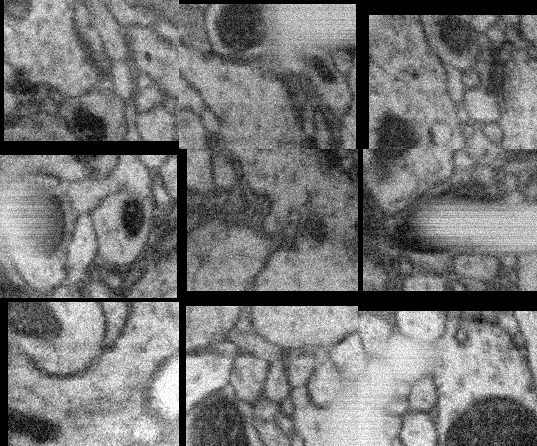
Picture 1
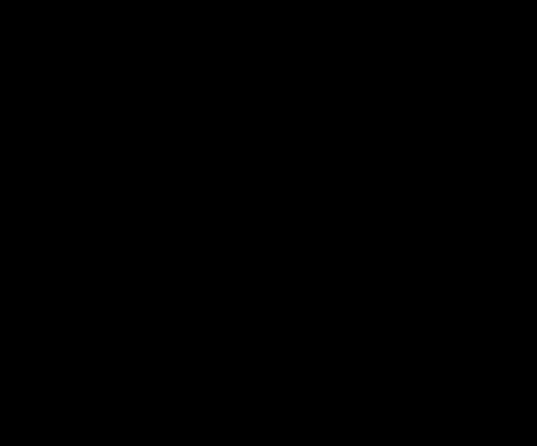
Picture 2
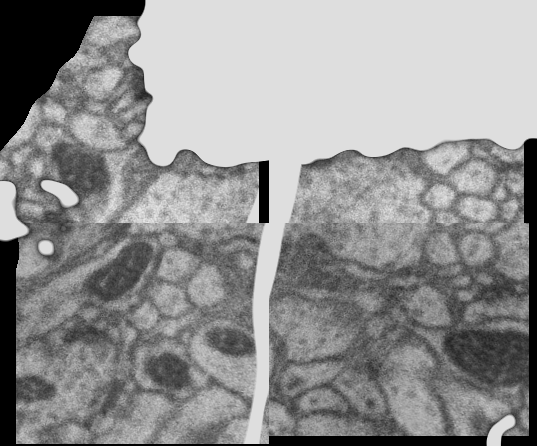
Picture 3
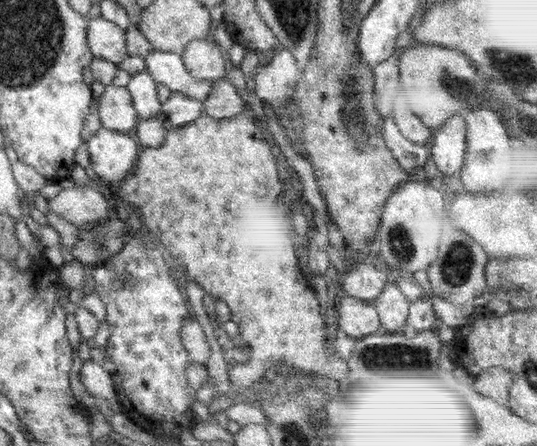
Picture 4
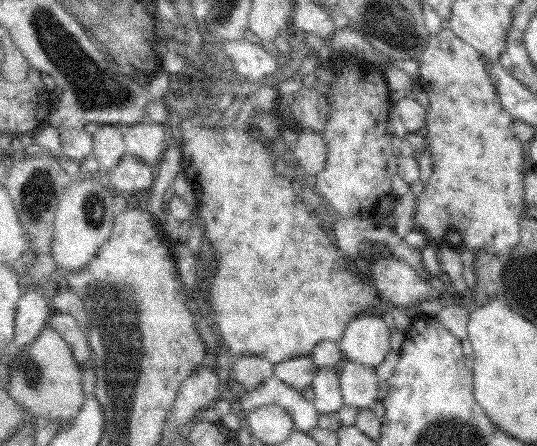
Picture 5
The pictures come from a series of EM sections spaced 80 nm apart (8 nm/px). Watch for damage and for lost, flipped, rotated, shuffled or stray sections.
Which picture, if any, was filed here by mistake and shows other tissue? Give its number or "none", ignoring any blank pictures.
none

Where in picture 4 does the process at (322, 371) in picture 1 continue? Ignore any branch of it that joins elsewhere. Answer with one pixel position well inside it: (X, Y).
(204, 60)

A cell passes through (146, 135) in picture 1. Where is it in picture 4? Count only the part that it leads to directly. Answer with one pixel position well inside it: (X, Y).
(390, 307)

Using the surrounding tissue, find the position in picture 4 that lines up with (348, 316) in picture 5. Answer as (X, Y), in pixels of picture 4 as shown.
(133, 172)

